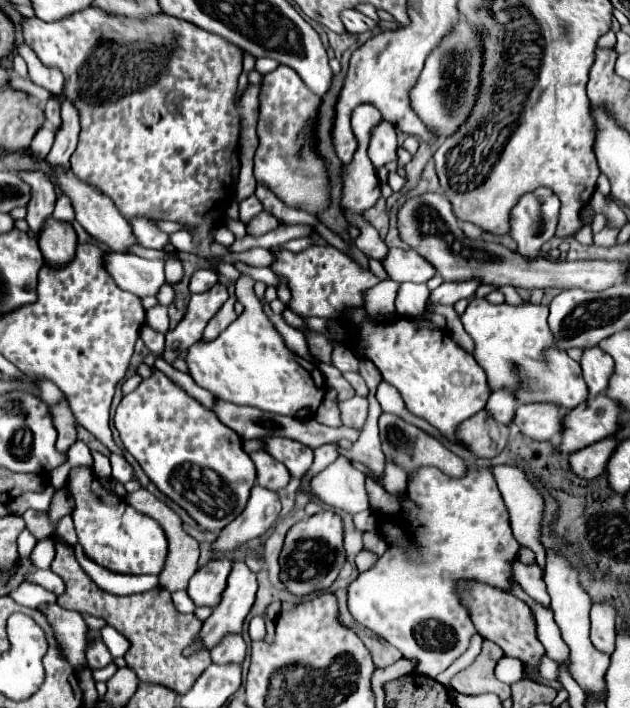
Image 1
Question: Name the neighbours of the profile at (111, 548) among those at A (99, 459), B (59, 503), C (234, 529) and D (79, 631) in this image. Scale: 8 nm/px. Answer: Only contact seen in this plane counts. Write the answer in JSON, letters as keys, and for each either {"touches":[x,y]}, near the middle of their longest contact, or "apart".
{"A":{"touches":[93,474]},"B":{"touches":[71,500]},"C":"apart","D":"apart"}

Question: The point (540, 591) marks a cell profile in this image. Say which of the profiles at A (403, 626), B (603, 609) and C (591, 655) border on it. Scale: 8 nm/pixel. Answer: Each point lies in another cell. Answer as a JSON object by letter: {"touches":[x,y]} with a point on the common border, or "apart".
{"A":{"touches":[512,570]},"B":"apart","C":{"touches":[546,589]}}

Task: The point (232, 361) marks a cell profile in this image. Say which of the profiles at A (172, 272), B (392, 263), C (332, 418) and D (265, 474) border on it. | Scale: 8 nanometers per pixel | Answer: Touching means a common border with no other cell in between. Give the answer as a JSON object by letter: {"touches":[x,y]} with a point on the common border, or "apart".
{"A":"apart","B":"apart","C":{"touches":[318,408]},"D":"apart"}

